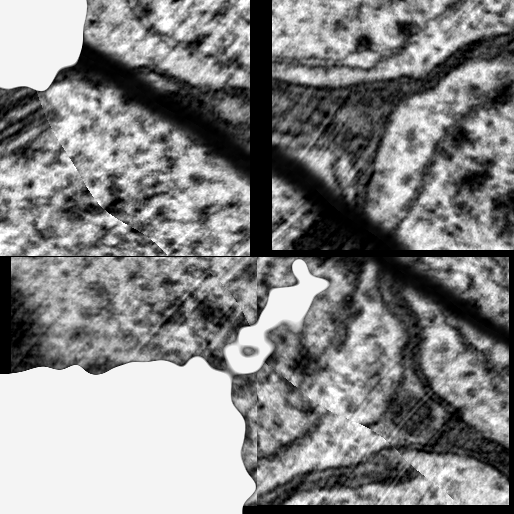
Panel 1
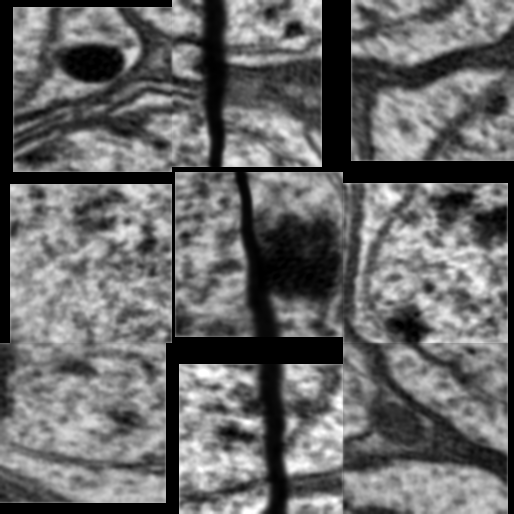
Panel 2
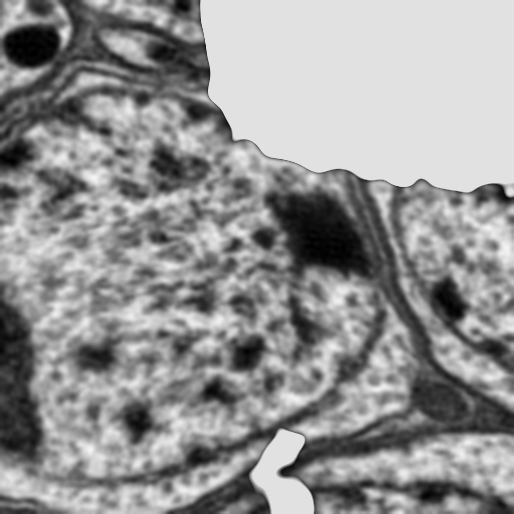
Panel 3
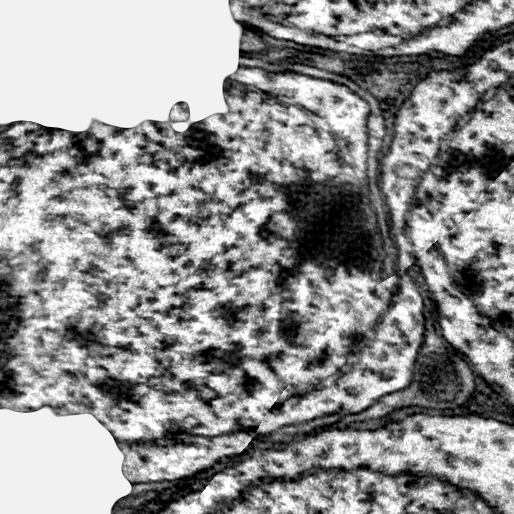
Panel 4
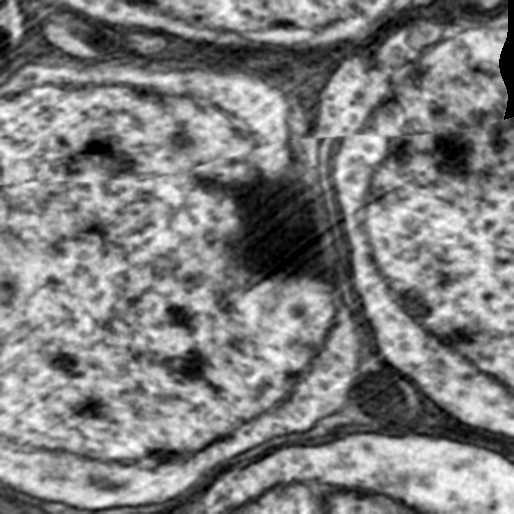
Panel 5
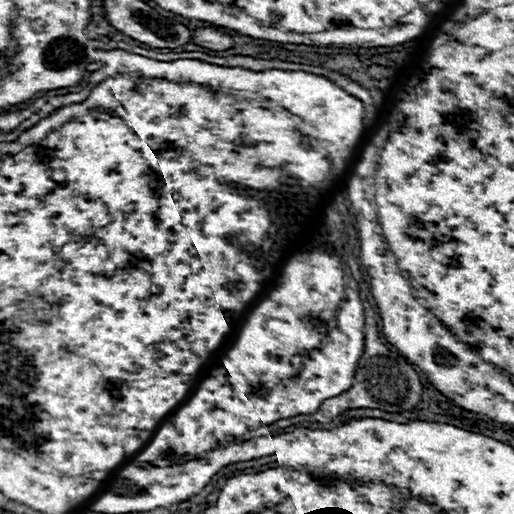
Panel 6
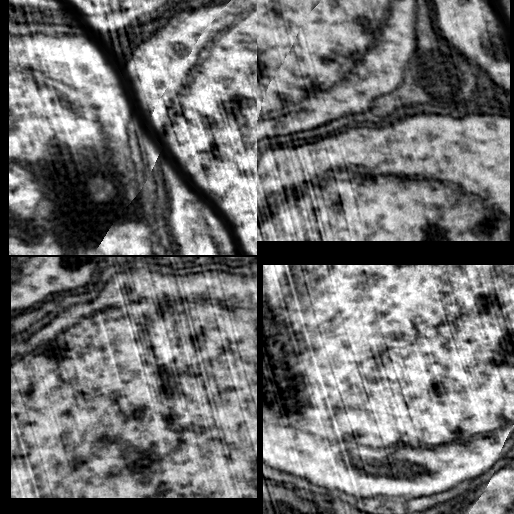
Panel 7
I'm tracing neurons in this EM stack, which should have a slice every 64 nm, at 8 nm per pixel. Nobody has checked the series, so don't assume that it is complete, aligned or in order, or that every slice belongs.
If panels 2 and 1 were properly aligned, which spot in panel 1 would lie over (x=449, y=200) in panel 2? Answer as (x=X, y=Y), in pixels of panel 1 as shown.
(x=464, y=182)

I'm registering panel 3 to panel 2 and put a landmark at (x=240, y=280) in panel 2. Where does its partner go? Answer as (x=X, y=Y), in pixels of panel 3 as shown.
(x=248, y=256)

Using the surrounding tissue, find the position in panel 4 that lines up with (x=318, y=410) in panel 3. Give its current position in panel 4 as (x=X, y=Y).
(x=327, y=385)

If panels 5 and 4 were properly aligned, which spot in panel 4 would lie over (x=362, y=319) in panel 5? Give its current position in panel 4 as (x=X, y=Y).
(x=422, y=290)

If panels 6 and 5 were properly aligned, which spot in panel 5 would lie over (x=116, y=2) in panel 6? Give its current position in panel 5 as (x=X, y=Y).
(x=47, y=14)

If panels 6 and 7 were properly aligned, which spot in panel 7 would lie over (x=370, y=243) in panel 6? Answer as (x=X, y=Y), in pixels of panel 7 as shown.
(x=180, y=211)

